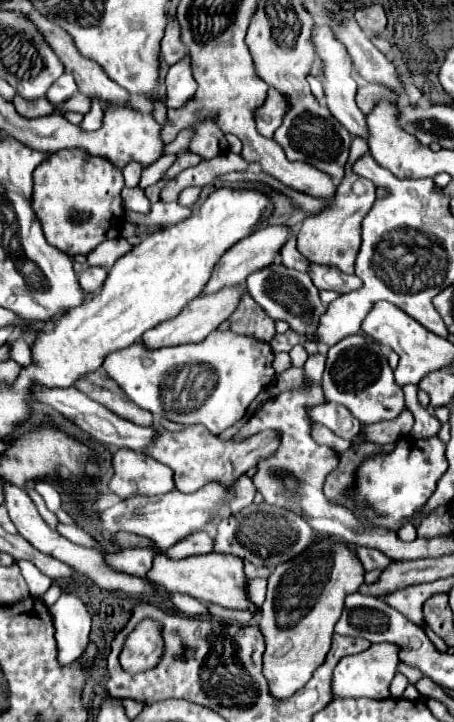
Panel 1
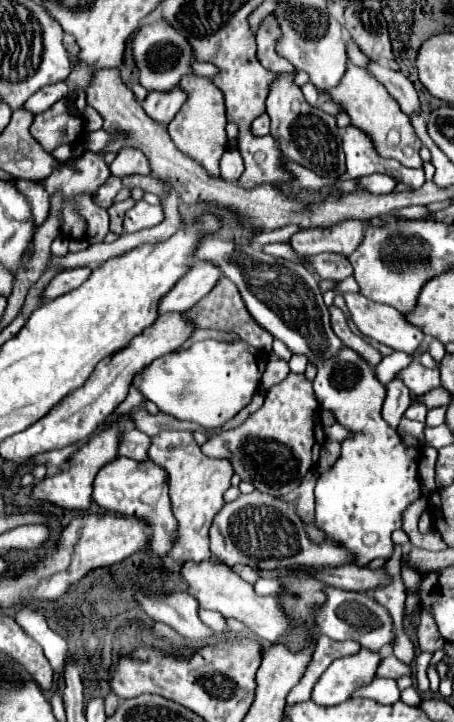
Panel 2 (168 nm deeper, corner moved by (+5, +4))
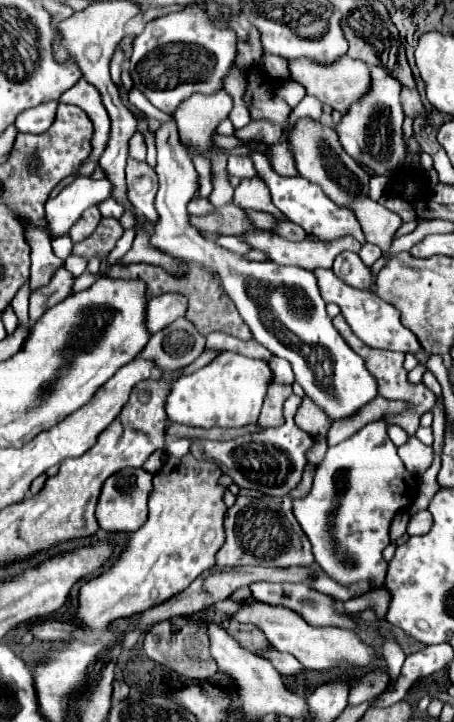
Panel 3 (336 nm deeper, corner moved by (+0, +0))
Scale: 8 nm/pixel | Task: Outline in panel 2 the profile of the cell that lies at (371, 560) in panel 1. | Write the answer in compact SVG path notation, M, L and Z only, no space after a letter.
M312 468L300 482L300 486L280 498L262 494L258 490L240 494L234 502L224 504L214 516L210 528L210 552L214 562L226 566L252 566L262 570L290 568L290 566L338 566L350 560L350 554L342 546L322 538L310 524L314 510L314 482L318 478Z

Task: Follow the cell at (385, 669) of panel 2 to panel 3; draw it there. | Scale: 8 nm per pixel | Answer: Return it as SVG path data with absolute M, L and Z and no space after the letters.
M377 668L377 670L371 670L367 672L353 688L351 688L351 694L349 694L349 706L357 706L365 700L371 700L373 696L381 694L389 684L389 678L387 678L387 670L383 668Z

